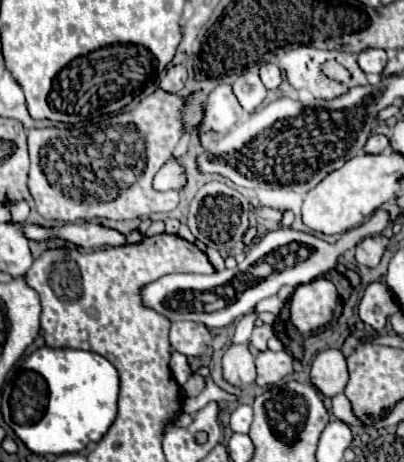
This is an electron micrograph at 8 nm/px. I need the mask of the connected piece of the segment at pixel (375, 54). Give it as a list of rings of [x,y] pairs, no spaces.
[[[364,49],[358,53],[358,65],[364,73],[382,73],[386,61],[388,57],[384,49]]]

